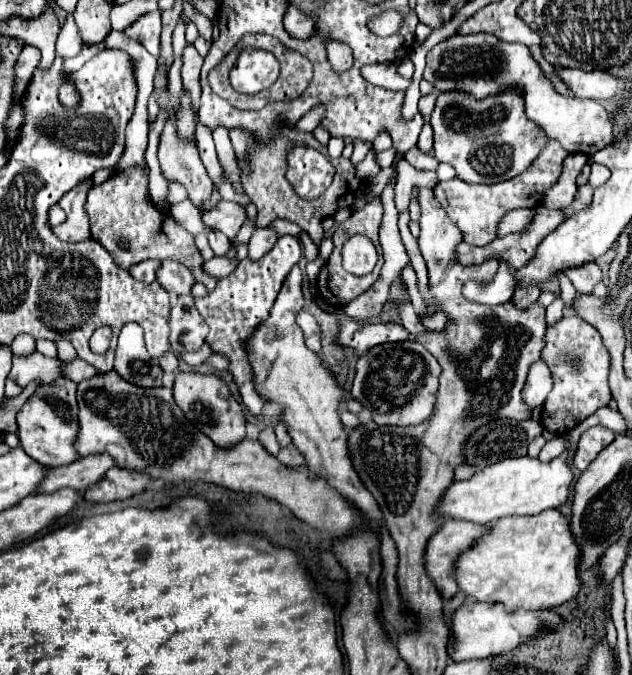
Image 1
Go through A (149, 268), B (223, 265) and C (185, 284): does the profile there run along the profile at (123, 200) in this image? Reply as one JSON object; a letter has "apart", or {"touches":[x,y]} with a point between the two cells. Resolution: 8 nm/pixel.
{"A":{"touches":[144,260]},"B":{"touches":[206,273]},"C":{"touches":[182,264]}}

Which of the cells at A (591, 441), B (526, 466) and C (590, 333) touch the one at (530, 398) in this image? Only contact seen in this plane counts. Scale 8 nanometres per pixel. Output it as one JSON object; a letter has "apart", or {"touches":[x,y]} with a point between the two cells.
{"A":"apart","B":"apart","C":{"touches":[550,376]}}

